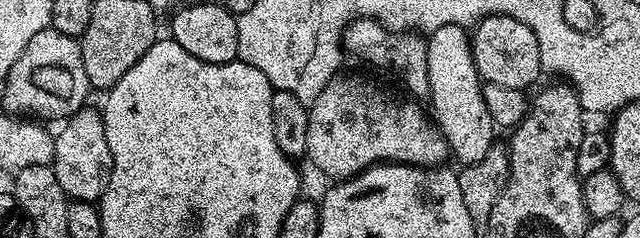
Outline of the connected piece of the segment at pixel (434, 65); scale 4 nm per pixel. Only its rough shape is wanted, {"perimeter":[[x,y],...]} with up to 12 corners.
{"perimeter":[[464,25],[427,38],[428,101],[452,155],[470,166],[495,123]]}

